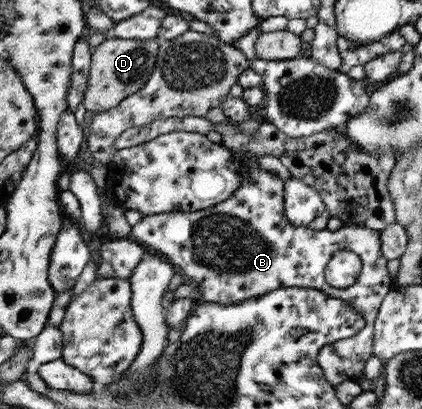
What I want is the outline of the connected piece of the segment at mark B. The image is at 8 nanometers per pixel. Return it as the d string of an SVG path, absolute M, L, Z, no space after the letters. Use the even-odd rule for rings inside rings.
M248 152L233 154L238 163L246 168L246 176L242 180L241 187L229 199L226 199L226 202L200 211L168 211L164 214L142 217L137 225L131 227L134 241L140 243L146 250L164 257L188 282L198 282L202 288L201 299L207 303L226 305L244 303L288 287L316 288L325 295L345 300L350 307L365 316L365 327L351 338L329 343L320 351L320 357L317 360L324 369L325 378L335 386L343 381L359 381L364 377L363 369L366 362L373 355L373 331L376 329L377 315L380 313L381 304L393 286L390 273L386 268L388 260L382 255L381 233L368 227L358 227L356 223L343 225L338 231L328 229L313 231L307 226L296 227L296 225L290 224L288 217L285 216L285 183L276 175L262 169L258 156L252 156ZM342 250L357 252L364 264L360 280L347 289L332 287L325 275L330 258Z

